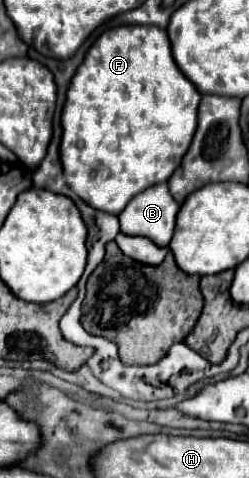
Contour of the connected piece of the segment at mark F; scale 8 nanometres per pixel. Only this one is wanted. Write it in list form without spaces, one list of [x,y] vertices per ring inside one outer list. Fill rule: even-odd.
[[[121,25],[114,28],[107,29],[104,34],[98,36],[98,40],[88,48],[84,62],[78,66],[74,78],[68,84],[66,90],[66,102],[62,108],[62,116],[60,116],[60,124],[62,124],[62,142],[60,142],[60,162],[64,168],[64,176],[66,182],[70,186],[70,190],[74,190],[74,194],[78,194],[86,204],[90,204],[96,210],[104,210],[108,214],[120,214],[126,204],[140,194],[142,190],[166,182],[174,170],[180,166],[182,156],[186,154],[192,136],[196,132],[196,112],[198,112],[198,102],[200,102],[202,94],[196,90],[196,86],[186,80],[186,76],[178,70],[172,52],[170,52],[170,42],[168,42],[168,34],[166,30],[158,30],[158,26],[153,25]]]

